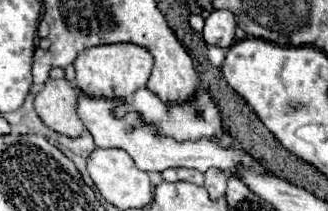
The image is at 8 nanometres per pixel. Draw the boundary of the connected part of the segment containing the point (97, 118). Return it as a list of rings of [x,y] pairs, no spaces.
[[[77,89],[77,113],[85,125],[85,129],[89,129],[89,133],[93,135],[93,141],[97,147],[119,147],[123,151],[127,151],[135,165],[141,171],[163,171],[167,167],[193,167],[199,171],[207,171],[209,167],[219,167],[223,171],[227,171],[229,175],[241,175],[241,169],[249,169],[261,175],[267,175],[269,171],[257,161],[253,159],[249,153],[245,153],[241,147],[233,145],[233,147],[221,147],[219,139],[197,139],[197,141],[175,141],[173,137],[167,137],[163,133],[159,133],[159,129],[153,123],[143,123],[141,115],[135,111],[125,113],[123,117],[115,117],[113,111],[123,103],[123,99],[119,97],[93,97],[83,93],[81,89]]]

